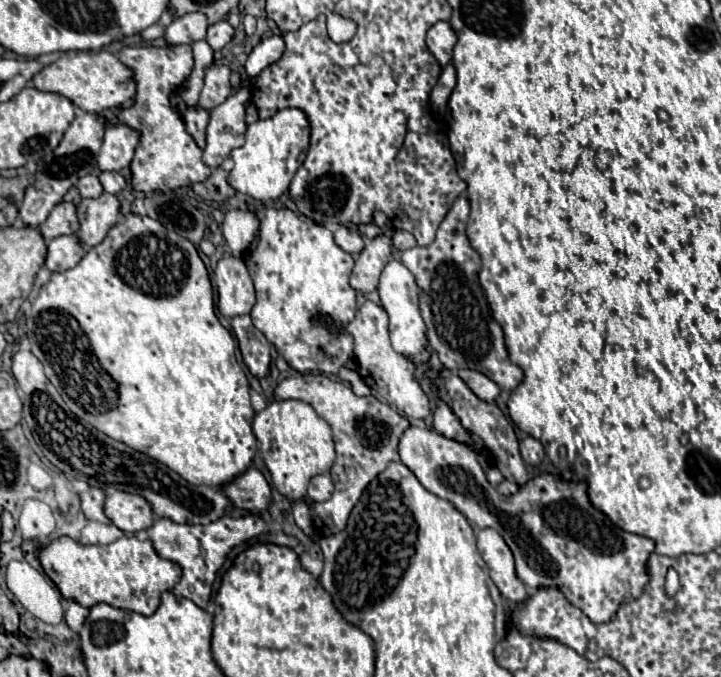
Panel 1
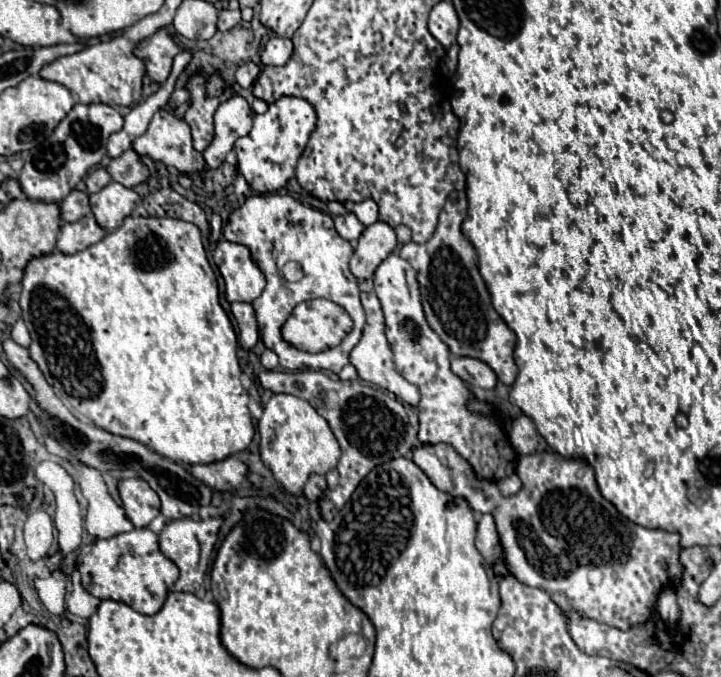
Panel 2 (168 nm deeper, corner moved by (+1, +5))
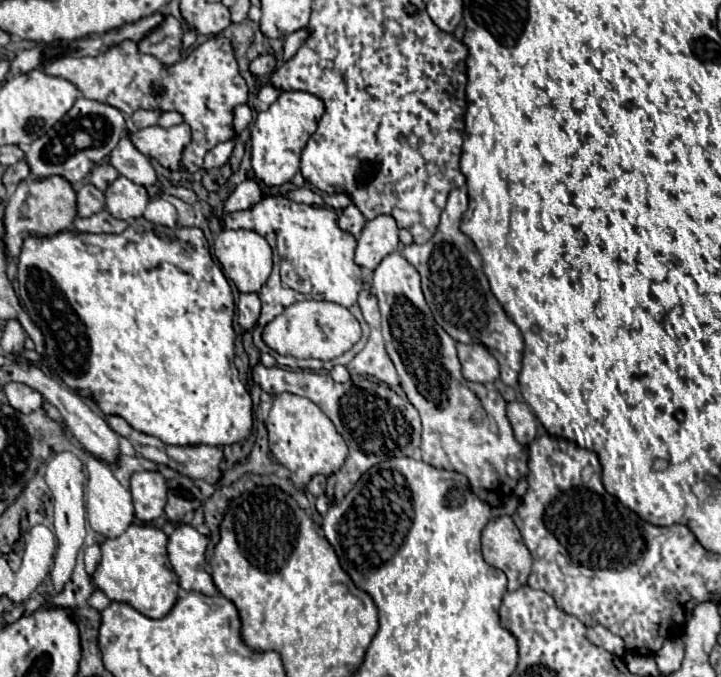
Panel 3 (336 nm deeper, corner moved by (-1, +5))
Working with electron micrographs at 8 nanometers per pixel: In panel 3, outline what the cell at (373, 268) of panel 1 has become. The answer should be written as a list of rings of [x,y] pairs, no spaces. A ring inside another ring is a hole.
[[[379,215],[377,219],[367,221],[367,225],[361,231],[361,237],[357,239],[355,263],[373,271],[383,257],[397,249],[397,233],[399,229],[395,225],[395,219],[389,215]]]

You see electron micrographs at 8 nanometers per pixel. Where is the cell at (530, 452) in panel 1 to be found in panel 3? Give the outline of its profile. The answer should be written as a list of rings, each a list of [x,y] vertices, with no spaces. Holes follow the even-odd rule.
[[[523,401],[507,403],[507,417],[511,421],[515,439],[521,445],[529,445],[529,443],[535,441],[535,437],[537,437],[537,421],[535,421],[535,415],[531,413],[527,403],[523,403]]]

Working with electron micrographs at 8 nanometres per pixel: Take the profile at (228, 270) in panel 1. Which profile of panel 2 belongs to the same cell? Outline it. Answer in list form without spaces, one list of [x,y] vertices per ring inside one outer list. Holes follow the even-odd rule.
[[[221,239],[213,251],[213,261],[219,267],[225,289],[227,289],[227,301],[255,301],[263,287],[263,271],[257,267],[251,251],[243,247],[241,243],[231,243],[227,239]]]

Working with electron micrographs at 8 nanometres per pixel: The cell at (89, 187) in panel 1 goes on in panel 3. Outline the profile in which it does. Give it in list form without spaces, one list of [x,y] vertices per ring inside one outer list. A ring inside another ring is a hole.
[[[101,163],[101,165],[93,167],[93,171],[91,171],[91,183],[99,191],[105,191],[105,187],[109,187],[109,183],[113,183],[117,177],[119,177],[117,169],[111,167],[109,163]]]

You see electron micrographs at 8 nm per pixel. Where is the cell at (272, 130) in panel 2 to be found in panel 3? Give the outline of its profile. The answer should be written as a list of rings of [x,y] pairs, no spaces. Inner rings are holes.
[[[283,91],[271,109],[257,115],[251,129],[251,167],[267,187],[279,187],[299,171],[299,157],[323,115],[323,101],[305,91]]]

